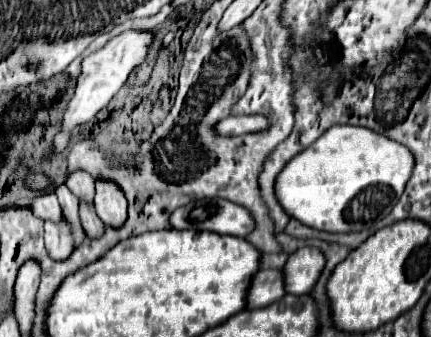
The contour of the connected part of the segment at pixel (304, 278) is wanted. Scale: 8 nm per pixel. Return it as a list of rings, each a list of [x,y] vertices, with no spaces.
[[[304,246],[290,254],[284,276],[286,276],[286,292],[288,294],[308,294],[316,286],[322,270],[326,266],[326,256],[322,250]]]

